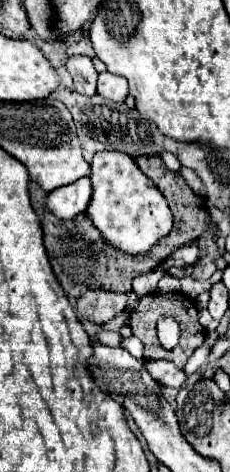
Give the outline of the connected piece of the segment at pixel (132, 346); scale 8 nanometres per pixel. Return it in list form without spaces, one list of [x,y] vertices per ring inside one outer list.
[[[129,337],[129,339],[123,339],[123,347],[139,361],[143,361],[143,343],[137,339],[137,337]]]

